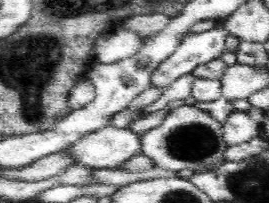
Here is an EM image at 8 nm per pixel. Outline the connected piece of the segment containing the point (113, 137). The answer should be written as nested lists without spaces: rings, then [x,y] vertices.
[[[107,125],[105,127],[99,127],[95,129],[93,133],[89,135],[83,135],[81,139],[77,139],[73,145],[61,149],[61,152],[65,152],[71,160],[73,165],[87,166],[90,168],[117,168],[123,163],[127,163],[133,155],[141,155],[141,135],[127,128],[118,128],[115,126]]]

